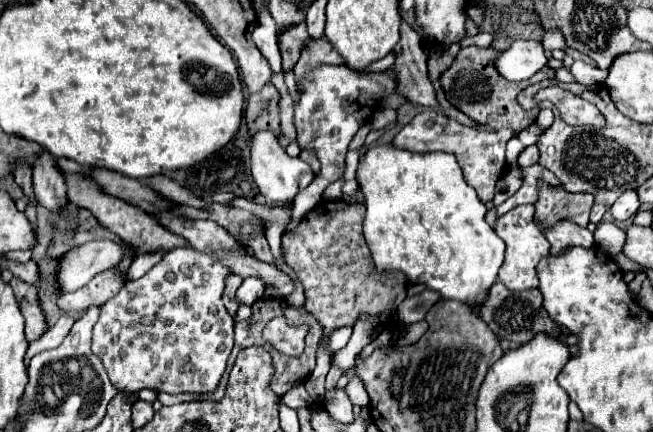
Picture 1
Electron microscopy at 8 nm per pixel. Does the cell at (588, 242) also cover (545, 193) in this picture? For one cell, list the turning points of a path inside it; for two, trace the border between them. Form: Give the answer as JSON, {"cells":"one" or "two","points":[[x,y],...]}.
{"cells":"two","points":[[542,229],[552,228],[553,225],[560,223],[562,220],[572,220],[572,222],[575,222],[580,226],[587,227]]}

